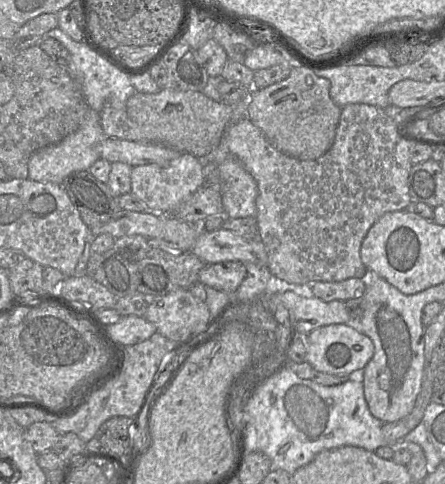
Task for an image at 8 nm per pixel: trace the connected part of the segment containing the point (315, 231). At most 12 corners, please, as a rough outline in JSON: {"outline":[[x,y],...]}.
{"outline":[[374,105],[341,108],[316,160],[247,116],[226,129],[257,183],[284,287],[362,279],[360,249],[406,210],[411,143]]}

